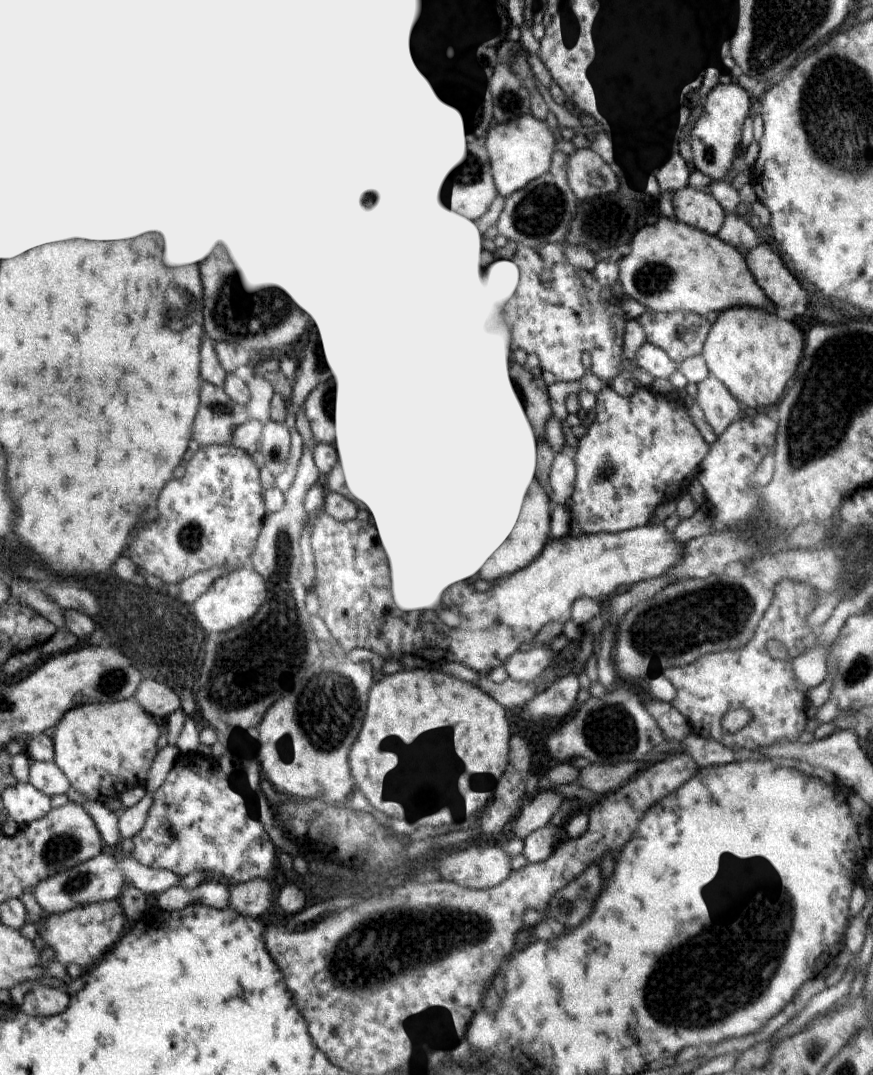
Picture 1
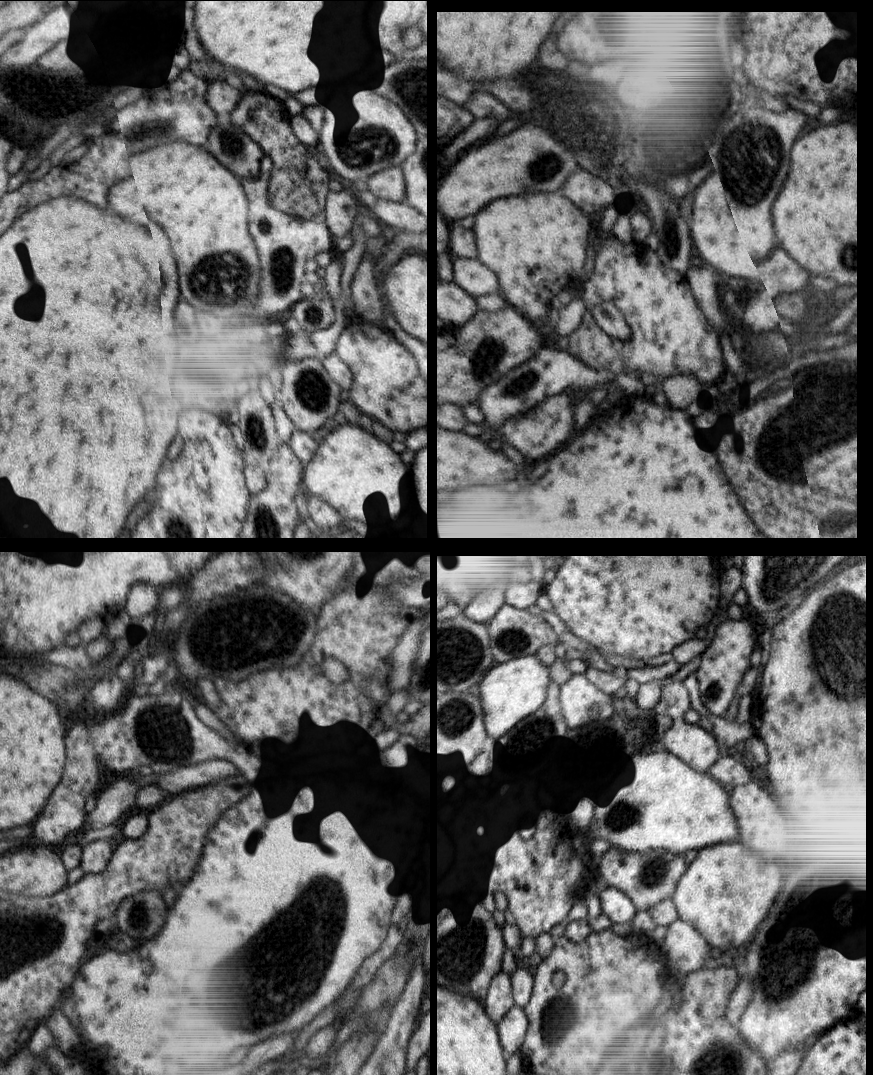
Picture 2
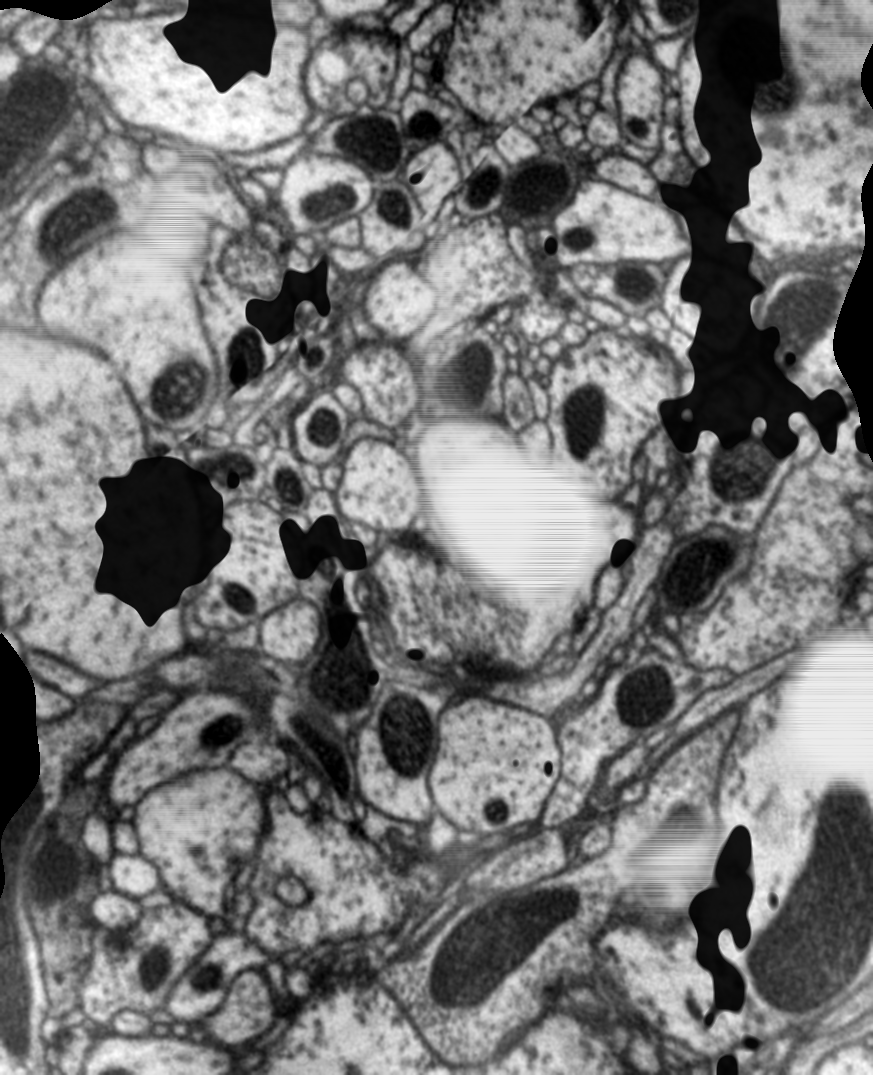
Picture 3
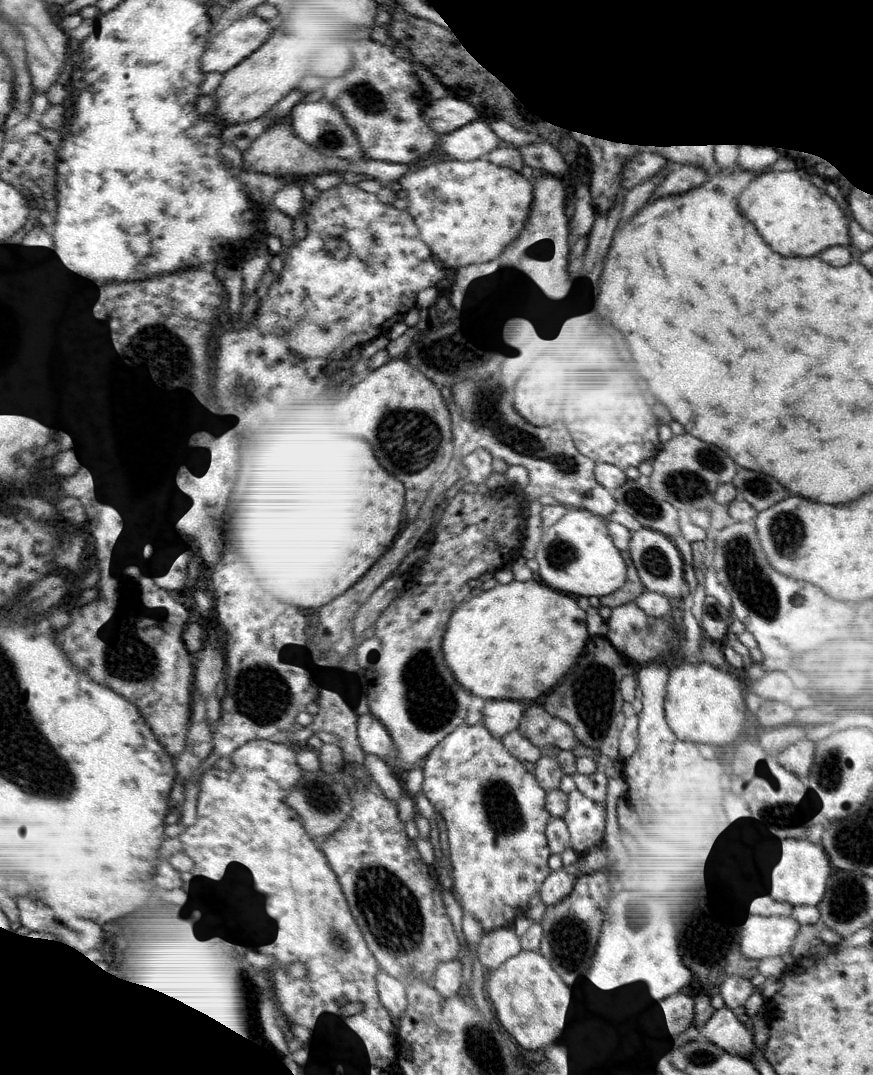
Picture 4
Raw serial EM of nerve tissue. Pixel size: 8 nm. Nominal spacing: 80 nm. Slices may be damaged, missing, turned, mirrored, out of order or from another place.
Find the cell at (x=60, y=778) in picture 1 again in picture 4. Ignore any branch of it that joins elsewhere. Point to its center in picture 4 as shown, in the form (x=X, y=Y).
(x=471, y=141)

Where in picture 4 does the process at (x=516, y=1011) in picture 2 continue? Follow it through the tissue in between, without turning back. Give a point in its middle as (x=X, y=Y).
(x=501, y=718)

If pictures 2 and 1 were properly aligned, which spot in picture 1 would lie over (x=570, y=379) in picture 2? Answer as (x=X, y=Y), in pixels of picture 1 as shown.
(x=128, y=883)

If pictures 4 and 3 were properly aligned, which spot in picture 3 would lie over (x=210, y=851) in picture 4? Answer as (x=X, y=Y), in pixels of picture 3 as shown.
(x=809, y=619)

